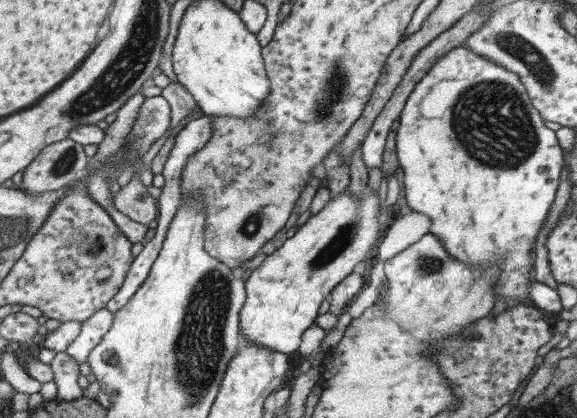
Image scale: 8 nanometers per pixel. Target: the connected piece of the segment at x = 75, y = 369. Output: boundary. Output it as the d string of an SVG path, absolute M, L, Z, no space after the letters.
M62 351L54 356L50 362L54 373L54 381L58 387L58 400L72 401L82 398L83 390L78 385L78 377L80 376L80 363L65 352Z

